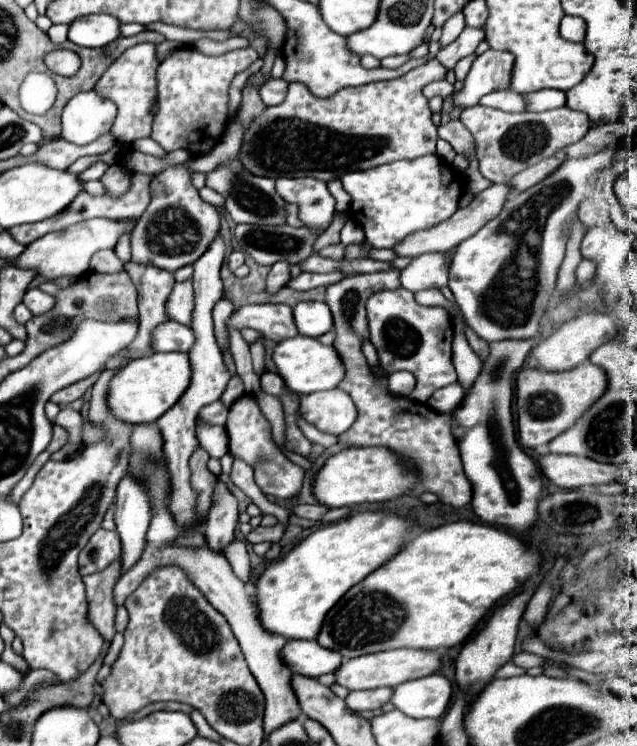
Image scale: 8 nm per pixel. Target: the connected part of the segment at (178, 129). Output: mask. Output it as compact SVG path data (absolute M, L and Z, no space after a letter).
M193 46L179 48L157 68L157 90L159 90L159 112L153 120L151 138L161 144L167 152L183 148L193 156L201 156L213 150L223 134L227 120L227 90L233 76L245 70L259 58L253 46L225 52L221 56L205 56Z

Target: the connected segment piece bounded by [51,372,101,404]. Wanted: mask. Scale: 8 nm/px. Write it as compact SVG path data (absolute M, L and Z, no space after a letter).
M95 372L95 374L87 376L85 380L79 380L79 382L75 382L75 384L71 384L71 386L67 386L67 388L63 388L63 390L55 392L55 394L51 396L51 400L53 400L55 404L69 404L69 402L77 400L79 396L83 396L83 392L85 392L87 388L91 388L91 386L97 382L99 374L101 374L101 372Z

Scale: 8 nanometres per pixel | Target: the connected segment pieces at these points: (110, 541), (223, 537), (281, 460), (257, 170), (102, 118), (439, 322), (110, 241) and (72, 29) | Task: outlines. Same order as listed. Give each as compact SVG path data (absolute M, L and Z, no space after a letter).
M99 528L87 542L87 546L81 550L79 556L79 572L95 574L107 568L113 560L121 556L121 540L117 532L109 532Z
M217 480L205 524L205 536L209 548L223 550L223 546L227 546L233 540L237 518L239 518L237 498L229 492L227 484Z
M245 394L231 406L225 430L229 436L229 452L235 458L241 458L249 466L253 466L255 482L263 494L273 496L273 498L281 498L281 500L291 500L291 498L299 496L299 492L303 488L305 470L301 466L293 464L291 460L287 460L285 454L277 448L277 444L271 438L271 426L265 420L265 416L261 414L261 410L255 402L255 396Z
M431 60L401 78L341 88L329 98L313 96L305 84L291 82L285 102L269 106L245 132L241 162L257 176L311 176L329 182L347 172L435 154L437 126L431 120L423 88L447 74L449 70L439 60Z
M81 92L63 108L61 138L77 146L91 144L111 130L115 116L117 108L109 100L99 98L95 92Z
M399 286L395 290L375 292L367 300L367 320L371 342L377 348L379 362L387 374L397 370L409 370L417 378L415 390L409 394L415 402L425 402L431 394L443 386L449 386L457 380L457 372L451 360L451 342L453 342L453 322L445 308L439 306L421 306L415 300L415 294Z
M91 218L91 220L85 220L85 222L79 222L79 224L73 224L61 232L51 232L51 234L45 234L43 238L39 238L37 242L29 244L25 248L25 254L21 256L19 262L13 262L17 268L37 268L41 276L49 278L49 280L55 280L55 278L61 278L61 276L81 276L89 270L89 262L91 262L91 256L97 252L97 250L103 250L103 248L115 248L115 244L119 242L119 238L123 234L131 234L133 228L135 228L137 220L109 220L109 218Z
M81 16L69 26L69 40L77 46L101 48L119 38L119 20L113 16Z

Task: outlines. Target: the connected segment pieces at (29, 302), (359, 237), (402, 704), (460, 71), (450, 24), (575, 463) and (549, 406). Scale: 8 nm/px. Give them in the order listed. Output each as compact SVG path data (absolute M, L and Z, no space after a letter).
M31 288L31 290L27 290L25 296L23 296L23 304L31 310L33 316L47 314L49 310L55 308L55 302L57 302L55 296L45 294L45 292L41 292L39 288Z
M347 220L343 230L341 230L341 242L343 244L357 244L357 242L365 242L365 234L363 234L363 228L353 222L353 220Z
M429 674L393 688L391 704L413 718L441 718L451 700L451 682L441 674Z
M471 54L471 56L467 56L467 58L461 58L461 60L455 64L453 72L455 72L457 80L465 80L465 76L467 76L467 72L469 72L473 60L475 60L475 54Z
M457 12L455 16L451 16L451 20L447 20L447 24L443 26L443 34L441 34L441 48L449 46L465 28L465 18L461 12Z
M543 454L539 456L541 472L559 488L575 490L581 486L607 484L617 480L619 470L613 464L601 464L587 456L573 454Z
M589 360L565 372L549 372L541 368L521 368L517 372L517 426L523 448L549 444L559 432L567 430L575 420L605 392L605 372Z

